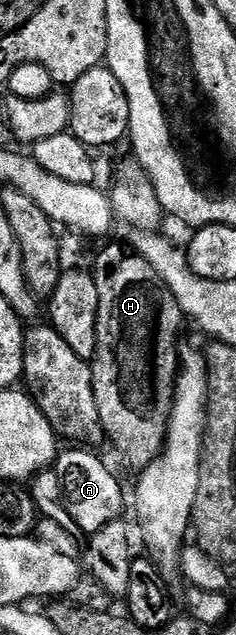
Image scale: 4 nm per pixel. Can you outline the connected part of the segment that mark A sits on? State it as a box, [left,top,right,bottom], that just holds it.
[56,449,122,535]

